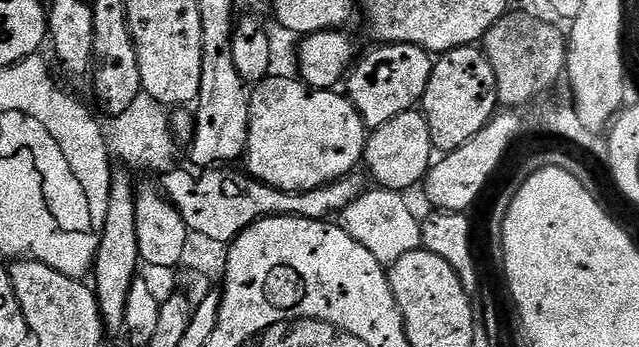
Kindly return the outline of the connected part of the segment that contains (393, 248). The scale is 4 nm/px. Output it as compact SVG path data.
M375 187L363 192L356 202L352 202L352 206L340 214L341 228L356 238L356 242L360 242L360 246L364 246L364 250L368 250L368 254L372 254L372 258L383 266L394 264L404 258L404 254L412 254L412 250L422 247L422 220L414 217L406 198L401 192Z

